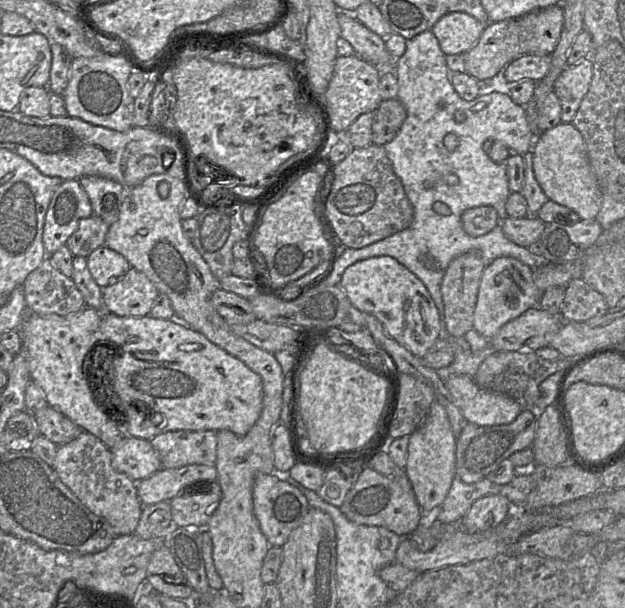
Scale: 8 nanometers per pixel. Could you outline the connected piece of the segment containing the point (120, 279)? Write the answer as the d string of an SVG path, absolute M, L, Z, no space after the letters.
M133 267L123 276L113 276L110 278L109 285L102 288L105 311L123 317L150 315L151 308L158 294L159 291L150 279L144 273Z

